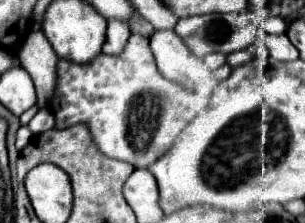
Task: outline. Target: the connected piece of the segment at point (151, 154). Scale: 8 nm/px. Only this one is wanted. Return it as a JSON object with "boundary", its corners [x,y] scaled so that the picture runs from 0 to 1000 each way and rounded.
{"boundary":[[[433,152],[407,224],[380,251],[334,242],[289,287],[190,269],[190,368],[164,448],[164,502],[184,529],[184,574],[223,574],[269,547],[295,574],[295,601],[334,691],[426,726],[439,753],[485,753],[577,637],[584,601],[610,565],[597,502],[610,502],[623,475],[623,439],[630,430],[590,377],[538,350],[518,323],[485,170],[466,152]]]}

